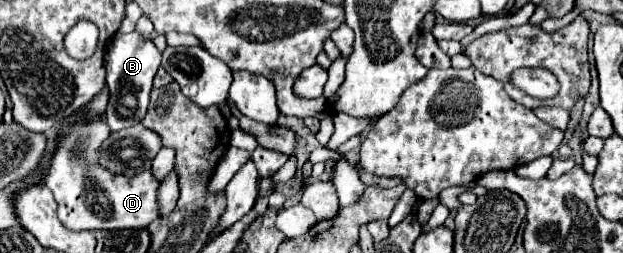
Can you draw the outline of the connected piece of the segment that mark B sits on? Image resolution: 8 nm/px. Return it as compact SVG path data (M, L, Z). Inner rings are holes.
M139 31L133 33L115 33L105 51L105 67L107 67L107 87L109 87L109 105L105 109L105 119L113 131L121 131L141 119L147 113L149 91L153 87L153 77L161 65L161 51L155 47L151 39L145 39Z

